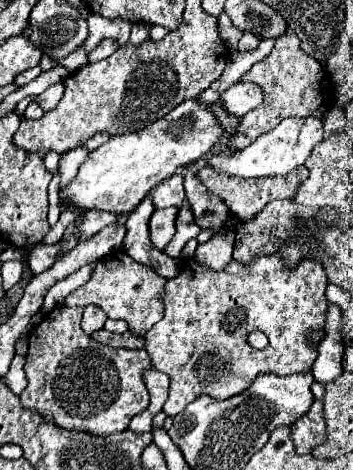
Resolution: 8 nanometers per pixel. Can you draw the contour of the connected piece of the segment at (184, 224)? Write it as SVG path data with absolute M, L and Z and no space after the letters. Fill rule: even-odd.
M183 204L179 208L179 218L177 218L177 232L173 236L173 240L167 244L167 252L171 256L177 256L181 252L181 248L185 246L187 240L191 238L197 238L197 234L201 232L201 228L195 224L195 218L193 218L193 212L189 208L189 204Z

